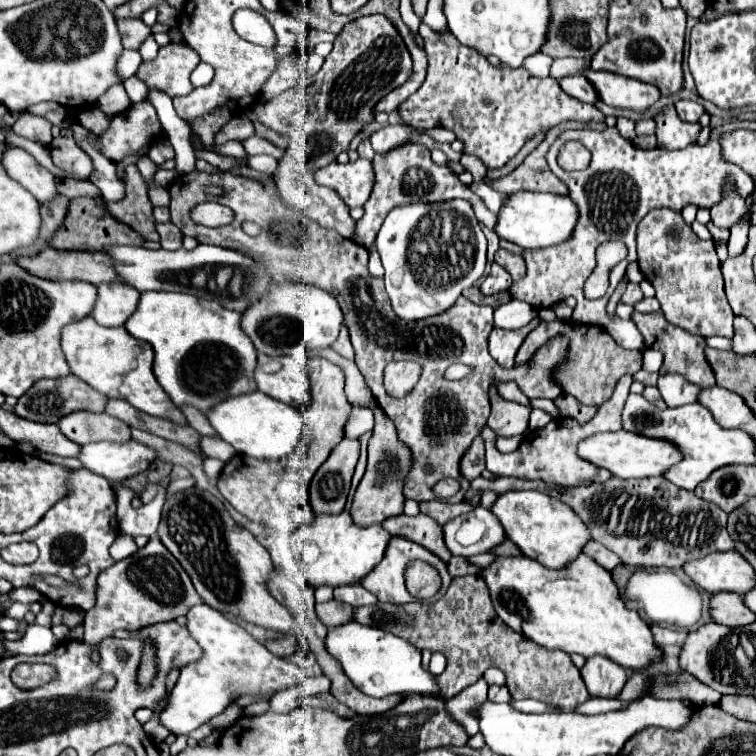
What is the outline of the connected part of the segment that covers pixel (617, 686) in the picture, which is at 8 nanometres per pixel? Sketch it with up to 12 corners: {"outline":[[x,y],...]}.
{"outline":[[606,656],[580,672],[590,696],[618,696],[628,670]]}

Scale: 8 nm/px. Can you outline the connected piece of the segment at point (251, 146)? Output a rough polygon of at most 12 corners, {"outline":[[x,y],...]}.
{"outline":[[250,136],[242,140],[248,156],[270,154],[278,160],[282,148],[272,142]]}

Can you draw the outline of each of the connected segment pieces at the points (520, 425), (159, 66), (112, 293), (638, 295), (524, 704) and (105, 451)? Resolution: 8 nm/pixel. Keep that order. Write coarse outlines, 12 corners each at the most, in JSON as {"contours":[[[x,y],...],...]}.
{"contours":[[[490,392],[488,426],[498,436],[528,428],[530,406],[506,402]],[[168,44],[136,76],[170,98],[192,92],[200,56]],[[124,282],[98,286],[92,316],[102,326],[124,326],[140,292]],[[627,284],[621,297],[623,303],[634,305],[643,299],[638,284]],[[512,700],[520,712],[556,712],[540,700]],[[94,442],[80,462],[106,480],[144,472],[158,452],[142,442]]]}

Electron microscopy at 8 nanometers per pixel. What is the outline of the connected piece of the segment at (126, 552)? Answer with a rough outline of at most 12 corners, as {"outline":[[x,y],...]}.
{"outline":[[124,532],[110,546],[114,560],[132,556],[138,546],[134,538]]}

